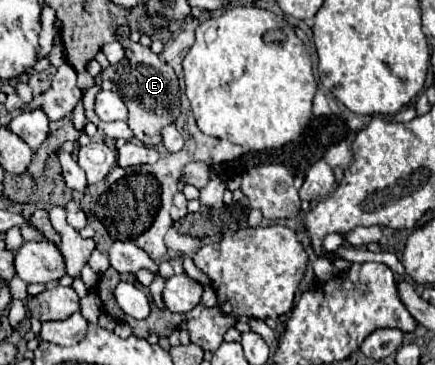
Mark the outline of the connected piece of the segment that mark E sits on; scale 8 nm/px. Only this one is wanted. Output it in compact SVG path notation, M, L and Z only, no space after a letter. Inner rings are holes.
M126 42L128 48L134 50L132 58L126 58L116 66L114 74L114 84L116 92L128 106L128 126L134 132L134 136L144 142L146 146L158 146L162 142L162 128L172 124L178 114L180 114L180 86L178 86L178 76L174 70L158 56L154 54L148 46L136 44L136 42Z

